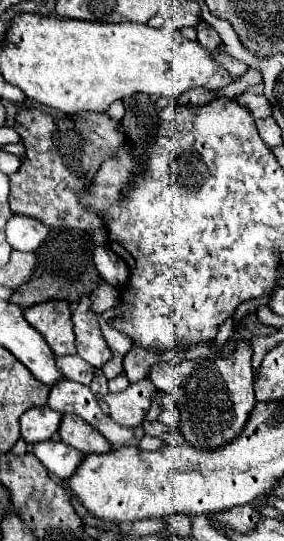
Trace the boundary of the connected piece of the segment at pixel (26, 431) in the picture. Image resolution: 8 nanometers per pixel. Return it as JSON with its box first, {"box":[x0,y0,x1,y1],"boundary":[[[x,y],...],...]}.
{"box":[21,406,61,444],"boundary":[[[39,406],[39,408],[31,408],[23,414],[23,422],[21,422],[21,436],[27,444],[35,444],[41,440],[49,440],[61,424],[61,416],[59,412],[51,410],[49,406]]]}

